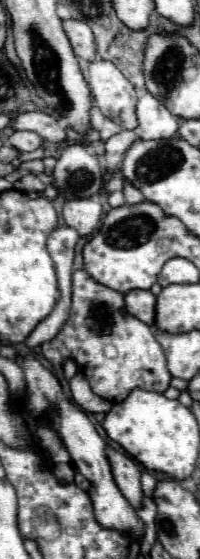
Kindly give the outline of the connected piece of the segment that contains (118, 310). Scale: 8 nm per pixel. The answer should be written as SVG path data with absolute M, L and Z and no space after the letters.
M84 269L74 271L70 317L52 341L40 345L42 355L54 367L62 367L64 361L72 359L78 371L88 379L92 391L110 403L120 403L136 387L164 393L172 381L162 347L154 339L152 329L140 319L132 319L124 313L124 307L122 293L100 285Z

